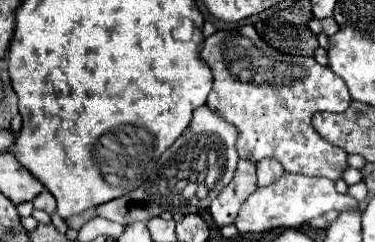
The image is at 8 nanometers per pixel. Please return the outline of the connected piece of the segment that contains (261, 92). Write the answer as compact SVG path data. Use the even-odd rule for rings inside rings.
M244 26L236 30L220 30L204 40L204 48L200 52L202 60L212 68L214 86L208 94L206 104L214 108L220 116L224 116L230 124L238 128L238 154L240 158L250 158L254 162L272 156L282 162L286 172L292 174L306 174L306 176L326 176L330 180L342 178L346 170L346 152L338 146L326 142L316 130L312 128L310 120L316 112L344 112L352 98L348 94L346 84L340 76L336 76L328 66L320 66L314 58L306 56L290 56L270 48L254 30L254 26Z

